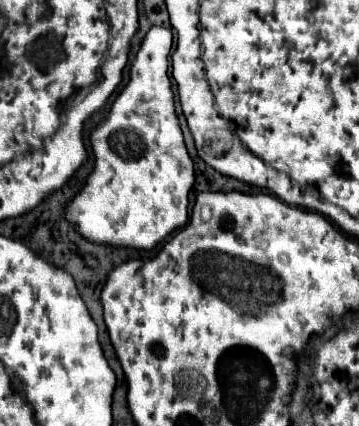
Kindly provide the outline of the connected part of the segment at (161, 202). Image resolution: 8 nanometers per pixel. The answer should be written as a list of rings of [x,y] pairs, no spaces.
[[[152,26],[132,62],[130,82],[114,100],[108,118],[90,136],[96,160],[94,172],[72,204],[68,204],[66,214],[80,234],[92,242],[152,250],[188,222],[188,192],[194,184],[194,164],[184,146],[166,74],[170,48],[172,32]]]

